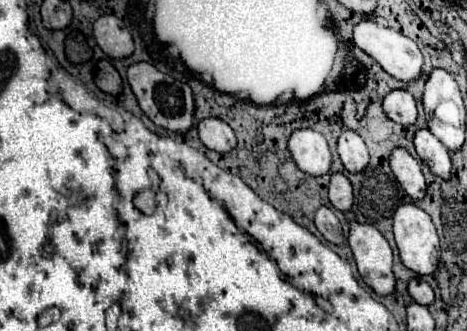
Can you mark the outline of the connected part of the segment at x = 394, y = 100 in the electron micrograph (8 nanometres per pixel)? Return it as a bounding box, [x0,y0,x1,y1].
[382,90,416,124]

